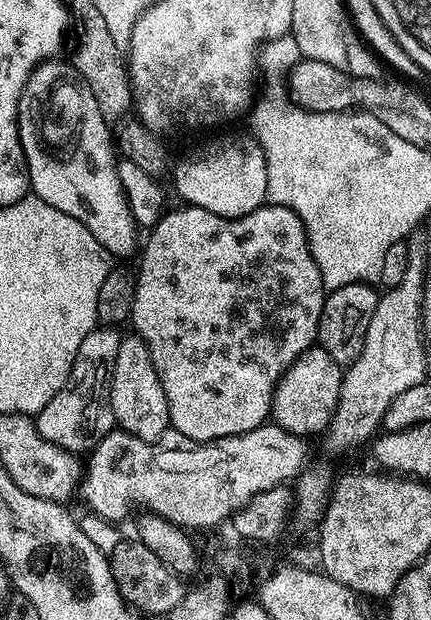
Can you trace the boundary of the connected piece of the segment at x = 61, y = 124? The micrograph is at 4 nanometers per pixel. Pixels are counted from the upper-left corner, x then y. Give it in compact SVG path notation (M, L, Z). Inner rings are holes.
M61 60L40 62L25 82L24 97L27 99L27 105L24 107L23 117L20 119L17 131L21 137L21 146L25 149L25 163L29 169L29 185L32 193L36 197L43 199L47 204L51 204L51 208L59 208L59 212L67 212L67 216L75 216L75 220L79 220L79 224L83 224L87 228L87 232L91 232L91 236L95 236L95 240L99 240L99 244L103 244L103 248L110 256L117 260L125 260L125 257L133 249L135 249L134 251L138 249L139 238L137 242L137 233L139 233L139 230L131 216L129 205L125 203L125 193L119 184L119 172L117 171L119 158L115 153L115 143L111 137L110 123L99 112L99 104L95 104L95 96L91 96L91 88L87 88L83 76L79 76L77 69L68 61L57 61Z

